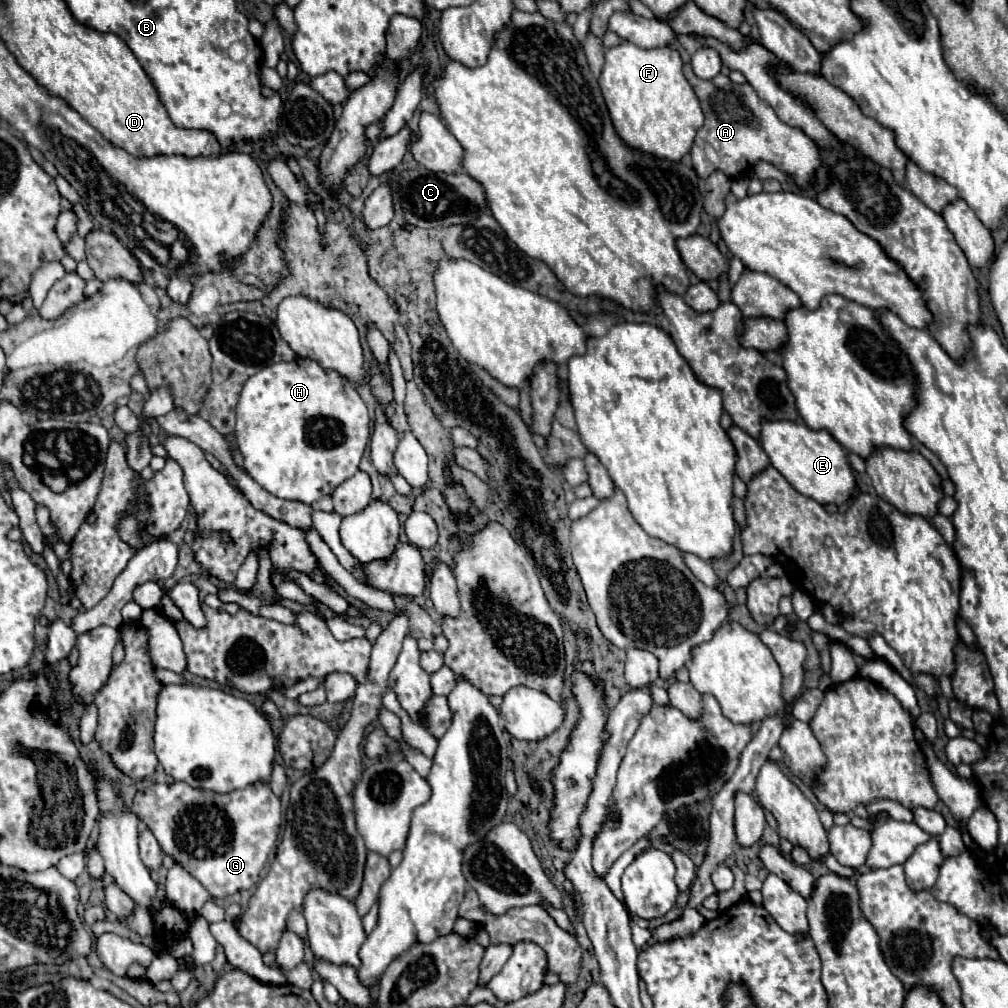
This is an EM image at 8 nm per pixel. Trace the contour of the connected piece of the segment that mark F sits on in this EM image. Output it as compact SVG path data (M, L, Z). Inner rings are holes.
M630 42L612 46L604 54L598 82L612 124L628 146L668 160L680 160L690 150L704 116L694 90L682 74L678 50L672 46L644 50Z

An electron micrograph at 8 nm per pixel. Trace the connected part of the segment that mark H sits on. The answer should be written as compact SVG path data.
M296 358L262 368L244 384L236 406L236 438L244 468L270 494L284 500L312 504L332 494L342 480L358 472L360 458L370 440L370 416L352 382L338 372L326 372L318 362Z

